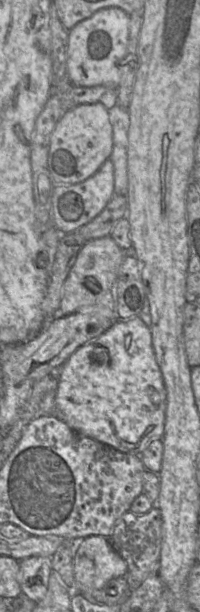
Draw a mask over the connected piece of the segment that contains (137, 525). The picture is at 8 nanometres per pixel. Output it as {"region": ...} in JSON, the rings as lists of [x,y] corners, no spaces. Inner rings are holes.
{"region":[[[156,505],[145,514],[134,514],[129,510],[114,526],[109,540],[114,550],[127,564],[127,576],[132,590],[136,589],[150,573],[159,571],[161,529],[161,512]]]}

